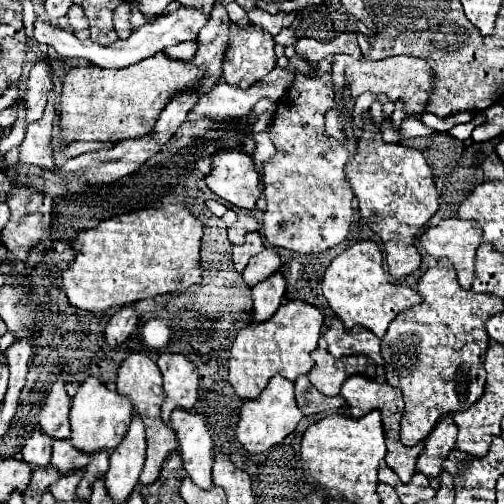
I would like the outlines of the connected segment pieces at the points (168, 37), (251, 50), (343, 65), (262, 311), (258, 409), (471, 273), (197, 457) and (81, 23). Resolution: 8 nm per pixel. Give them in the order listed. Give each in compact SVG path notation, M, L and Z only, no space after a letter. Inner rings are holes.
M179 7L177 11L173 11L173 13L165 15L165 17L159 17L151 25L137 27L127 41L119 39L119 41L115 41L111 45L99 45L99 43L93 43L91 39L79 41L73 33L63 31L63 29L55 29L47 21L37 17L35 19L35 39L39 43L51 45L59 53L59 57L79 57L79 59L87 59L91 65L97 65L101 69L121 69L121 67L137 63L139 59L155 55L155 53L163 51L163 49L167 49L171 45L177 45L181 41L195 41L197 33L207 25L207 21L209 21L209 15L203 15L203 11L195 11L195 7Z
M231 23L229 29L229 47L223 57L223 79L231 87L249 89L253 83L263 79L275 67L275 53L273 53L273 37L257 25L241 29L239 25Z
M335 55L333 59L333 83L335 83L335 95L341 101L343 99L343 91L349 89L351 93L365 93L365 91L373 91L373 93L387 93L391 101L403 99L403 85L405 85L405 111L407 115L421 115L423 113L423 105L427 101L427 93L431 91L433 85L433 73L427 67L427 63L423 59L417 57L407 57L407 55L397 55L397 57L387 57L387 59L379 59L379 61L369 61L365 57L361 59L353 59L351 55Z
M275 271L275 275L269 275L263 283L257 283L253 287L253 319L255 321L267 321L271 317L285 295L285 277L281 271Z
M275 375L257 399L243 403L243 407L239 411L237 439L249 453L263 453L269 447L281 443L291 431L295 431L301 417L303 417L303 413L299 411L297 403L295 403L295 385L289 379Z
M451 217L439 225L427 227L419 241L427 255L451 259L461 287L471 289L475 279L475 251L483 243L479 223Z
M177 407L171 415L171 427L177 433L179 439L179 453L183 455L183 467L187 471L187 475L193 479L193 483L201 489L211 489L213 479L211 479L211 463L215 461L215 447L213 447L213 439L209 435L209 429L205 425L205 415L197 413L197 411L187 411Z
M73 5L73 7L69 9L69 13L67 13L67 19L69 19L69 25L71 25L73 31L81 31L81 29L87 29L87 27L89 27L87 17L85 17L81 5Z

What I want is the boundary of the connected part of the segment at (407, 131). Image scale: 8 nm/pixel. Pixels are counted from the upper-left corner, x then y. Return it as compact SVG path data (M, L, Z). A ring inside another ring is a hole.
M407 117L403 123L401 123L401 137L407 139L407 137L417 137L417 135L431 135L431 129L427 129L417 117Z

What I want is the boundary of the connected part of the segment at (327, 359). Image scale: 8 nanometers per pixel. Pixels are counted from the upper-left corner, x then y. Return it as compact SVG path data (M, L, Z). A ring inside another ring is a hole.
M315 349L313 351L313 369L307 373L311 385L315 385L315 389L319 389L323 395L339 395L339 389L343 385L343 381L353 375L353 361L349 361L353 357L333 357L329 351L325 349ZM349 361L349 363L347 363ZM351 365L351 367L347 367Z

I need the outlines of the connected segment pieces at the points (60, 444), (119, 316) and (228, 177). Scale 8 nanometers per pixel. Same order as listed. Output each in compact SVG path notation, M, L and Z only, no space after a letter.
M55 439L53 441L53 457L51 465L59 469L59 473L67 473L71 469L81 469L89 463L89 455L83 455L83 451L75 451L71 447L69 439Z
M123 305L107 323L107 329L105 329L105 335L107 335L107 341L111 347L117 347L121 345L131 333L133 329L137 327L137 313L135 313L135 307L133 305Z
M219 151L213 155L213 171L207 175L207 187L227 203L253 209L259 197L259 175L253 159L245 151Z

